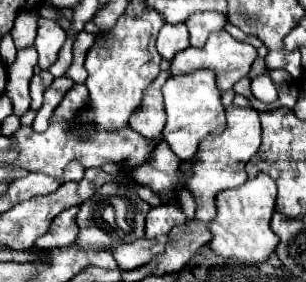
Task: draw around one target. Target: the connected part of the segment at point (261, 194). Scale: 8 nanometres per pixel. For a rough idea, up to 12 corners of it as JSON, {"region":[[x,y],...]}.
{"region":[[265,173],[221,191],[209,221],[217,255],[265,261],[277,195]]}

